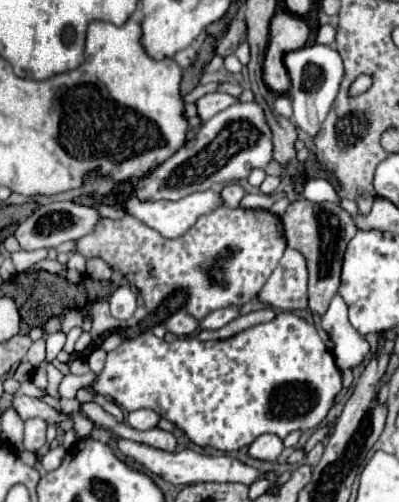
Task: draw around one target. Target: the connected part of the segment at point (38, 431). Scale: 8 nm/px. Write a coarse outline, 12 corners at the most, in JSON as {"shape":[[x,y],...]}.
{"shape":[[24,423],[24,447],[46,443],[46,423]]}

